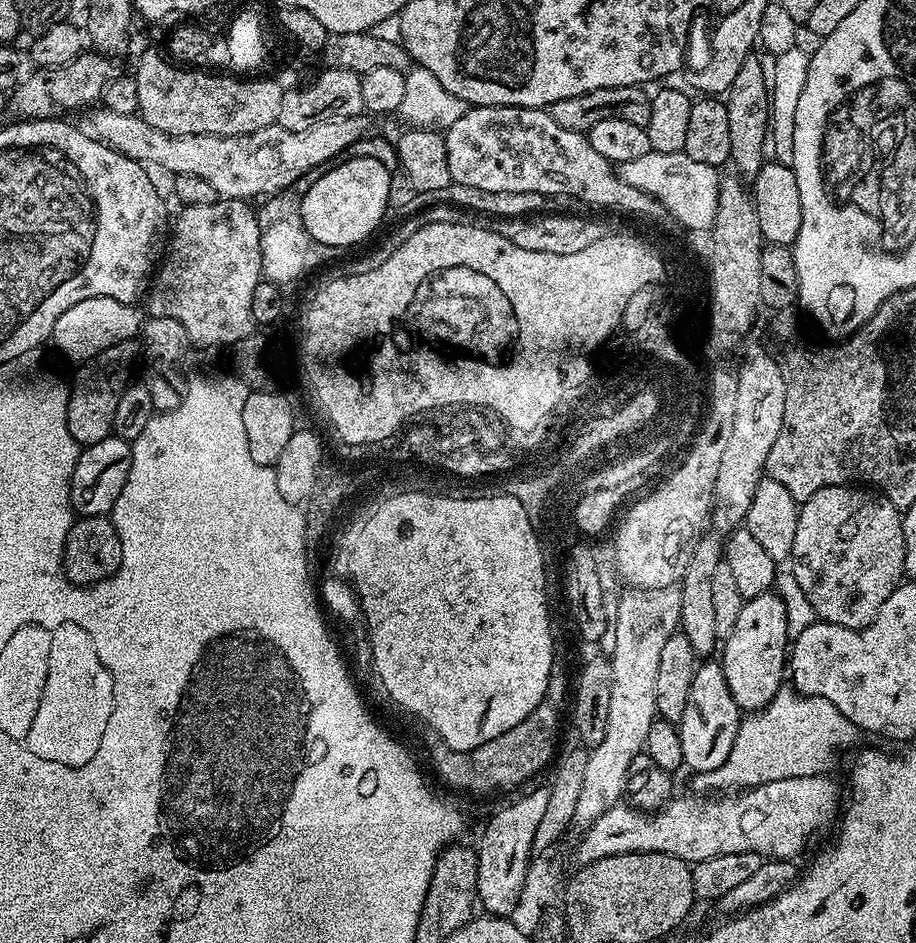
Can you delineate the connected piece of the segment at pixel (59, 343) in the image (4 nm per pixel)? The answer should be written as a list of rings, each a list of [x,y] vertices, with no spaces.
[[[91,296],[82,302],[72,304],[64,313],[56,318],[50,337],[51,343],[56,343],[56,348],[68,360],[92,360],[96,355],[107,353],[110,346],[122,340],[133,339],[141,331],[142,316],[135,312],[132,304],[123,304],[109,296]]]

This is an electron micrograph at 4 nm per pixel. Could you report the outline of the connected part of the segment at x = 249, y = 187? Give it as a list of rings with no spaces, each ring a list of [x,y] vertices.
[[[137,114],[118,115],[114,118],[114,123],[108,130],[110,134],[109,143],[111,147],[122,155],[128,156],[131,160],[149,162],[153,160],[156,164],[161,164],[166,171],[171,174],[194,174],[206,178],[210,186],[214,186],[217,197],[230,200],[247,201],[248,196],[267,197],[269,194],[278,193],[285,188],[291,188],[296,182],[303,181],[312,168],[319,168],[327,165],[346,146],[350,146],[354,141],[365,135],[363,119],[360,116],[351,116],[349,120],[324,120],[321,124],[310,126],[306,130],[291,132],[282,125],[274,123],[268,128],[263,128],[257,132],[251,132],[245,136],[182,136],[173,138],[166,135],[162,130],[150,126],[144,121],[144,117]]]

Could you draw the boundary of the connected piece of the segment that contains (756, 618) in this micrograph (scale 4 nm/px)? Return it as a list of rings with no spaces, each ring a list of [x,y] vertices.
[[[769,590],[757,596],[745,599],[742,614],[738,614],[738,622],[734,622],[734,630],[726,637],[722,644],[724,660],[722,667],[726,686],[734,698],[736,705],[745,713],[763,710],[772,700],[776,699],[781,691],[780,683],[786,680],[786,653],[790,648],[790,632],[788,636],[788,608],[780,596],[775,596],[775,591]]]

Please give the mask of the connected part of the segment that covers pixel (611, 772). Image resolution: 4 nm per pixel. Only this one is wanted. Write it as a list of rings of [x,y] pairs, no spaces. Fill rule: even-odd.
[[[628,590],[614,604],[616,641],[610,654],[616,667],[616,696],[610,696],[606,714],[606,727],[602,742],[591,749],[586,762],[586,779],[582,781],[582,794],[578,797],[575,823],[587,826],[597,820],[607,808],[621,803],[628,786],[628,777],[636,756],[648,743],[650,726],[657,719],[656,695],[656,648],[648,648],[656,640],[656,628],[665,631],[675,629],[680,618],[680,593],[676,590]]]

